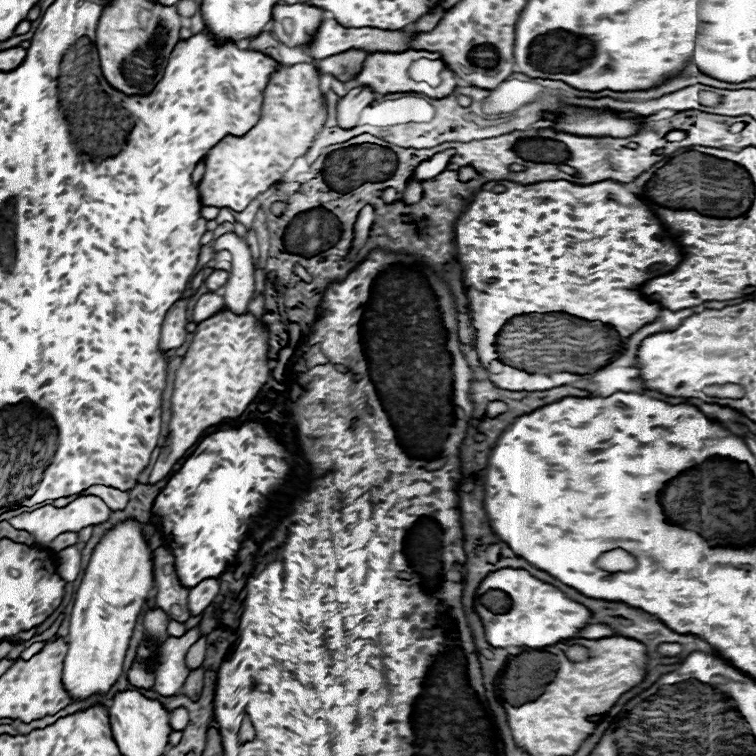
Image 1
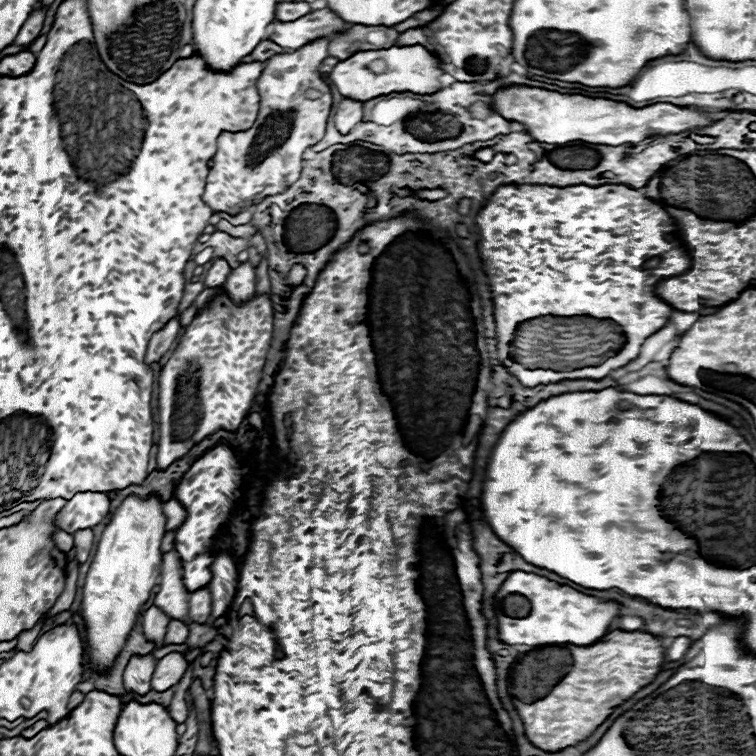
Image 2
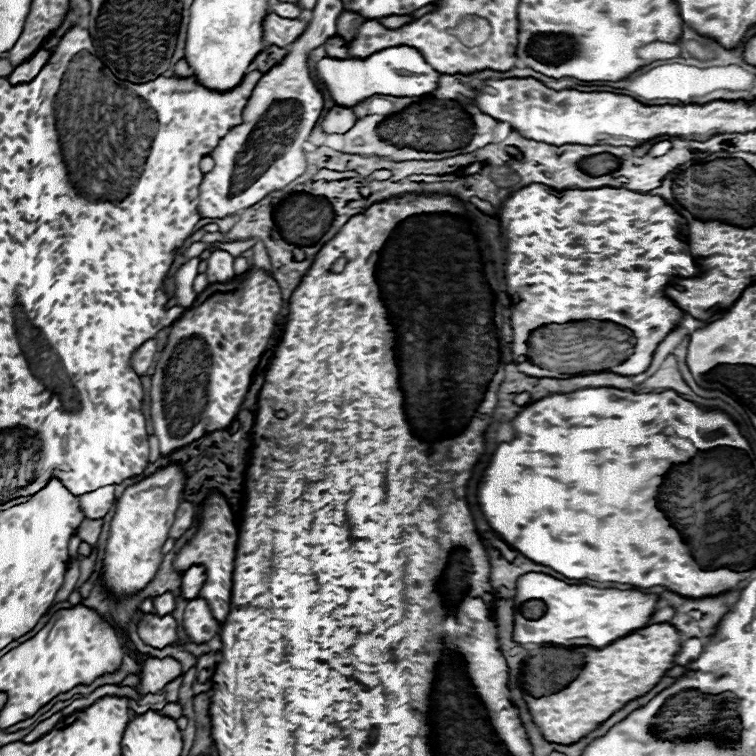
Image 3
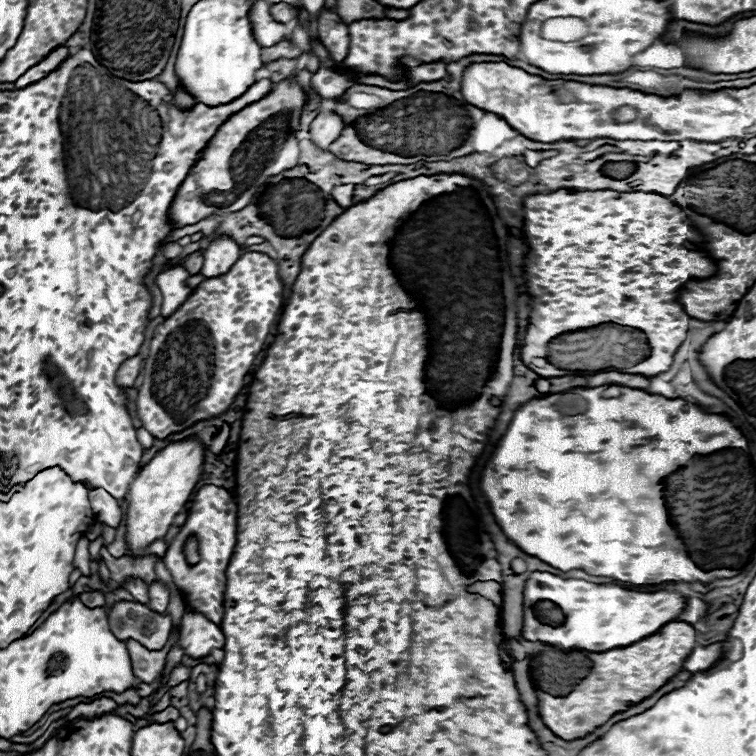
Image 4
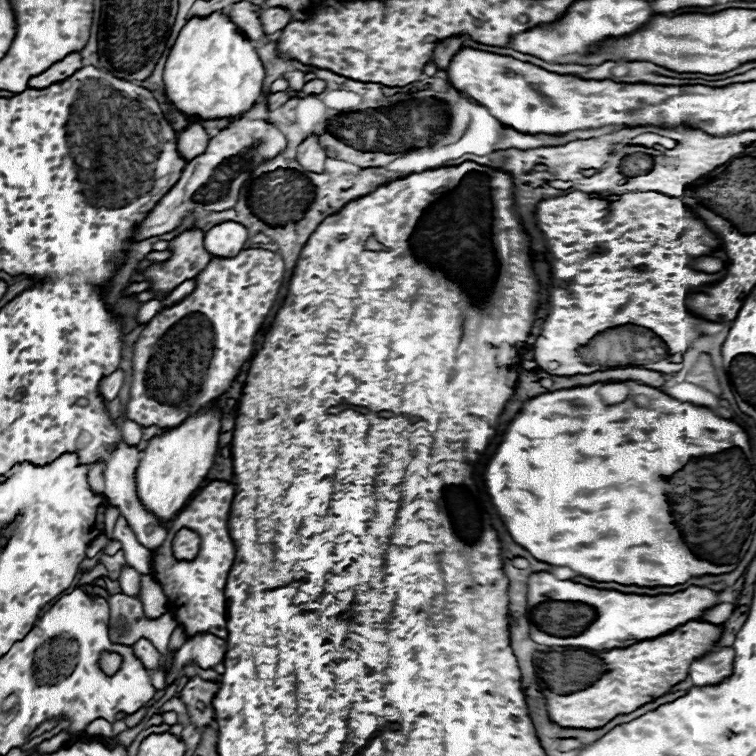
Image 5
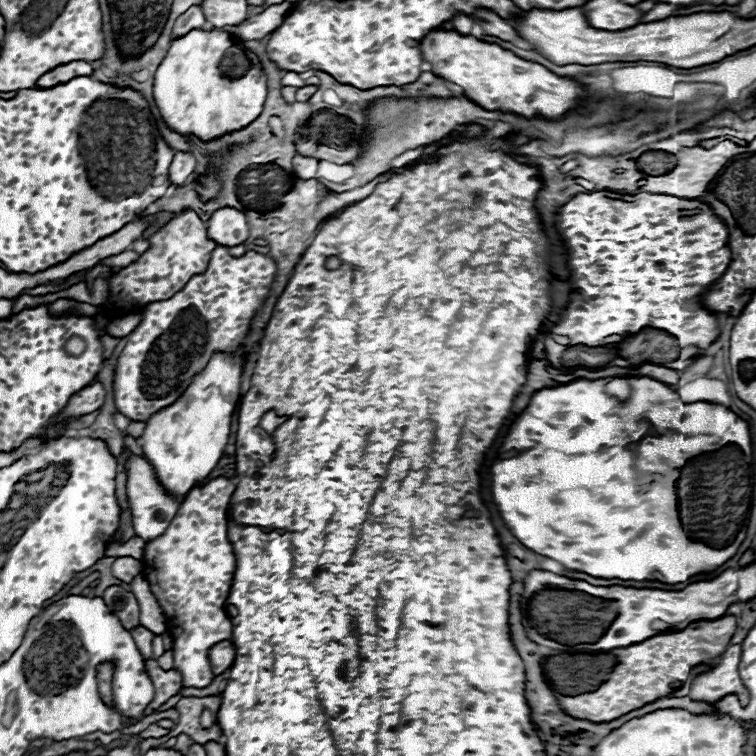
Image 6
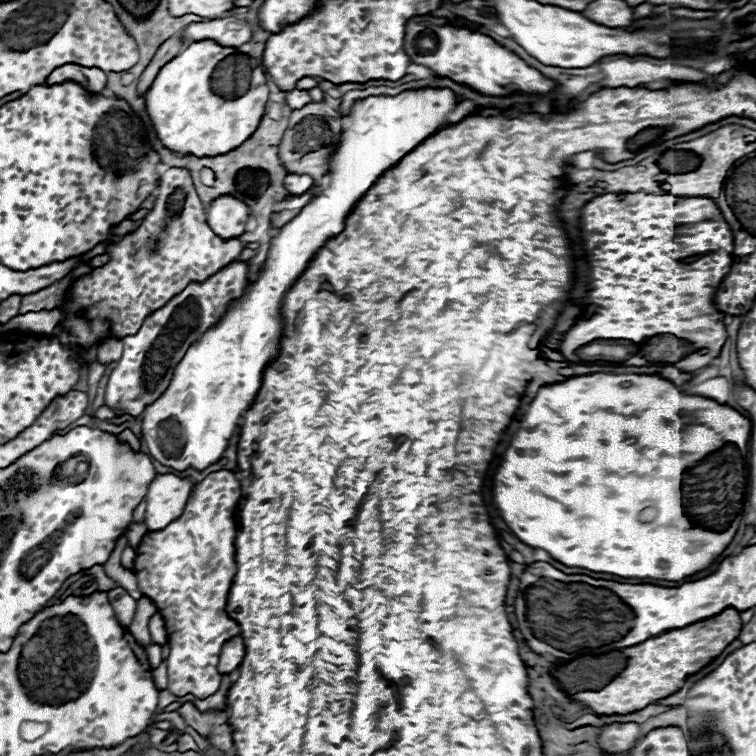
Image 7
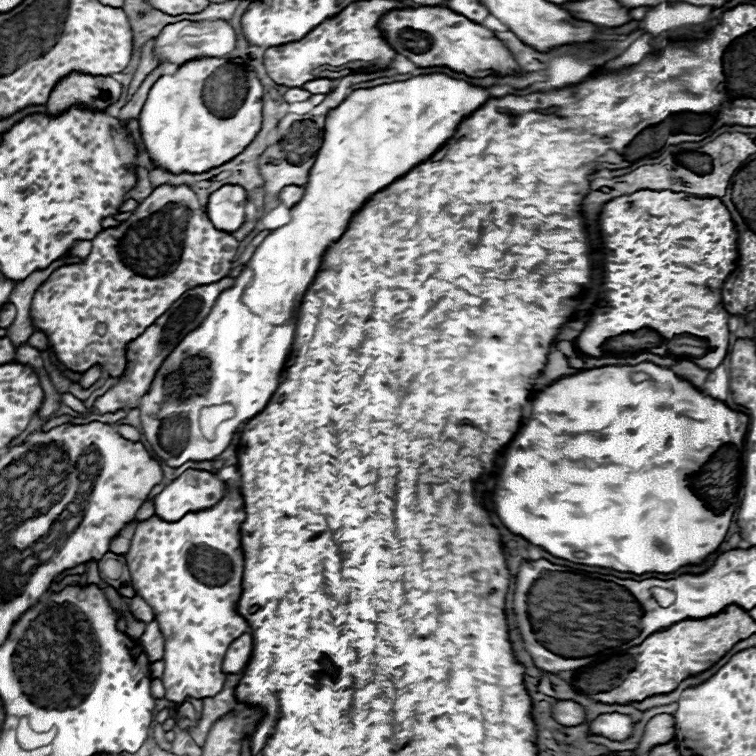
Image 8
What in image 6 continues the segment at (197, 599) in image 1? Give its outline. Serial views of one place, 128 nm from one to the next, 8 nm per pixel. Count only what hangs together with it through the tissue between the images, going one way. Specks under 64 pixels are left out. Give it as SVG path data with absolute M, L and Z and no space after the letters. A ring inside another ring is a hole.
M224 640L222 644L216 644L214 648L210 648L210 664L212 664L212 672L214 674L222 674L226 672L236 656L236 648L230 640ZM148 660L146 662L146 672L150 674L152 684L154 684L154 690L156 690L154 702L150 702L148 708L146 708L146 712L144 712L148 716L148 714L156 712L158 706L162 706L170 696L174 696L174 694L180 692L182 678L180 678L180 674L176 670L168 670L168 672L162 670L158 666L158 662L154 662L154 660Z

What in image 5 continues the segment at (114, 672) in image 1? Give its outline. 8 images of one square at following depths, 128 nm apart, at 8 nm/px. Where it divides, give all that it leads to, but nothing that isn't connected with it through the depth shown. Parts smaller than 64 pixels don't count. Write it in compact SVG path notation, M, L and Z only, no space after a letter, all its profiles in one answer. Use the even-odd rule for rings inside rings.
M212 400L182 420L182 424L166 428L162 436L154 436L146 450L140 452L140 466L136 470L138 496L160 520L168 522L178 510L182 510L210 472L218 452L220 422L222 410L216 408L216 400Z

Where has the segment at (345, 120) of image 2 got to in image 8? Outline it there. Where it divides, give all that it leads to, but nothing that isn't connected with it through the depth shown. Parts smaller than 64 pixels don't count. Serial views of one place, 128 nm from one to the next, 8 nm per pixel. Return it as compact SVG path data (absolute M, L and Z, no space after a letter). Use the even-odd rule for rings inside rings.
M286 186L280 190L278 194L278 200L284 204L284 206L294 206L300 198L304 196L304 186Z

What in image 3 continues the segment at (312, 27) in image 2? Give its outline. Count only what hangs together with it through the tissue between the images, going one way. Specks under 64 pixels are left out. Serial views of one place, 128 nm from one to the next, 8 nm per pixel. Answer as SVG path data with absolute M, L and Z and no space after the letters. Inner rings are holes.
M274 12L266 14L266 20L262 22L264 28L264 42L268 46L284 48L286 44L294 42L306 28L304 20L286 20L276 16Z

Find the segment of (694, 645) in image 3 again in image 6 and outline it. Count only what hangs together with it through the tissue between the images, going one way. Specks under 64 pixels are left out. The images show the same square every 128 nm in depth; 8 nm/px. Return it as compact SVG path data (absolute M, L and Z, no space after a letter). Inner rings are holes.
M734 644L722 656L722 662L694 678L690 688L690 698L696 702L718 702L728 696L732 690L738 690L738 664L742 656L742 646Z

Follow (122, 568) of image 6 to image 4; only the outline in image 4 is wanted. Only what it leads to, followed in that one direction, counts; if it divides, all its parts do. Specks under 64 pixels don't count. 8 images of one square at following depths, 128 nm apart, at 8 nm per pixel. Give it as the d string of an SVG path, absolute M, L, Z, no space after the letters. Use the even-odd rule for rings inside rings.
M128 578L124 588L134 596L136 602L140 602L140 604L148 602L148 586L146 586L144 580L140 580L140 578Z

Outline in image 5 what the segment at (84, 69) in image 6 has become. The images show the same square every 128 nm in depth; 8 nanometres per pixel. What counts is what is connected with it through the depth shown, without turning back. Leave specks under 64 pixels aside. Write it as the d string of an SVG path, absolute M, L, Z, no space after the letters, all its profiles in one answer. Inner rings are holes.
M72 52L72 54L68 54L64 60L56 62L54 66L50 66L46 72L30 78L28 86L30 86L30 88L46 88L46 86L56 84L56 82L60 82L60 80L66 80L68 76L72 76L72 74L74 74L78 68L82 68L82 66L84 66L84 64L82 64L82 56L80 56L78 52Z

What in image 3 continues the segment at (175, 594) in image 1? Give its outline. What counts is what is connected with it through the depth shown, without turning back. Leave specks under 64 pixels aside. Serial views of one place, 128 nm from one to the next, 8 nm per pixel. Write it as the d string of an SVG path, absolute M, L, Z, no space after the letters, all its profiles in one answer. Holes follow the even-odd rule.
M170 592L154 598L154 610L156 610L156 614L164 616L164 614L170 614L174 608L176 608L176 602L174 602L174 596Z

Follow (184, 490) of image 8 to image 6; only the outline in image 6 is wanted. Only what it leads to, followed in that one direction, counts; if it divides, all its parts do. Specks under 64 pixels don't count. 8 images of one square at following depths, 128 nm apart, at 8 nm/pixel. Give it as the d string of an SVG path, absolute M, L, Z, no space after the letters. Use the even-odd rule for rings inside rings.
M132 456L130 464L128 464L128 502L130 502L130 508L132 508L134 532L144 540L154 540L154 538L162 536L166 532L168 524L172 522L178 506L180 506L180 498L168 494L162 488L162 484L156 478L152 464L148 464L140 456Z

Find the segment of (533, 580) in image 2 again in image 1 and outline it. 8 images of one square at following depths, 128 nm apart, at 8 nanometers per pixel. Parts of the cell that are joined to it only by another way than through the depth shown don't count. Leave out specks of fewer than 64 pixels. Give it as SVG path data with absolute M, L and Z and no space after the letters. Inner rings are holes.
M514 568L496 570L484 578L477 593L483 594L492 588L506 592L512 598L512 608L506 614L492 614L488 608L476 604L476 612L480 614L482 624L486 628L486 640L494 648L508 648L508 646L546 648L564 642L568 638L574 638L584 626L590 624L592 612L586 606L570 600L564 592L534 578L526 570L514 570Z

